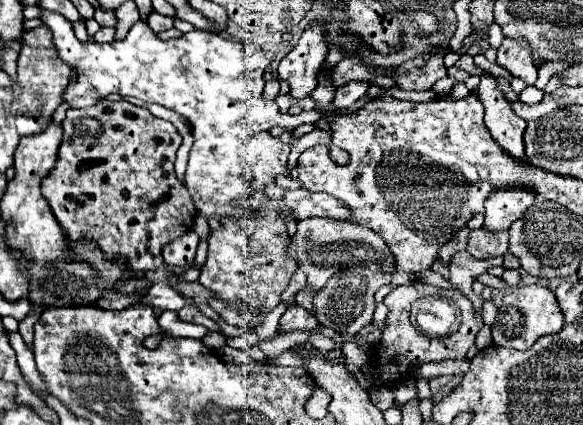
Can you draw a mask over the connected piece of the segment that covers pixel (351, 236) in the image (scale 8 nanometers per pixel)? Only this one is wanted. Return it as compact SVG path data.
M312 217L312 219L298 221L298 231L294 237L290 237L290 243L288 243L288 257L296 259L298 267L304 267L307 277L306 288L314 290L299 291L295 303L313 313L314 295L322 290L324 283L334 273L338 273L344 267L352 267L352 265L362 265L372 271L382 271L382 269L392 271L394 259L390 255L392 253L388 245L384 243L384 239L376 235L372 229L366 229L362 225L354 225L350 221L324 219L324 217Z

